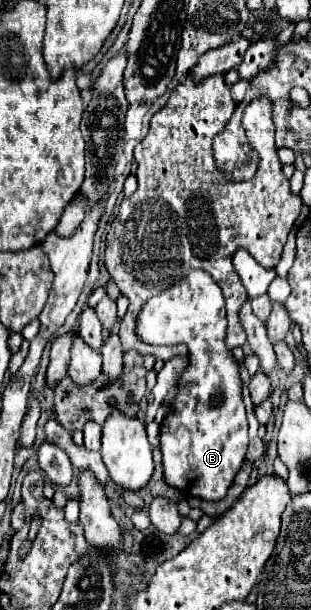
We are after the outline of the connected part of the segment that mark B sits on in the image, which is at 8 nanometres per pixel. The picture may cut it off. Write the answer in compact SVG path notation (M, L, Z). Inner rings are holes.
M190 271L170 289L150 297L136 317L136 335L150 345L188 345L188 367L160 427L164 481L204 501L224 499L248 449L248 419L238 361L226 345L226 301L206 271Z

